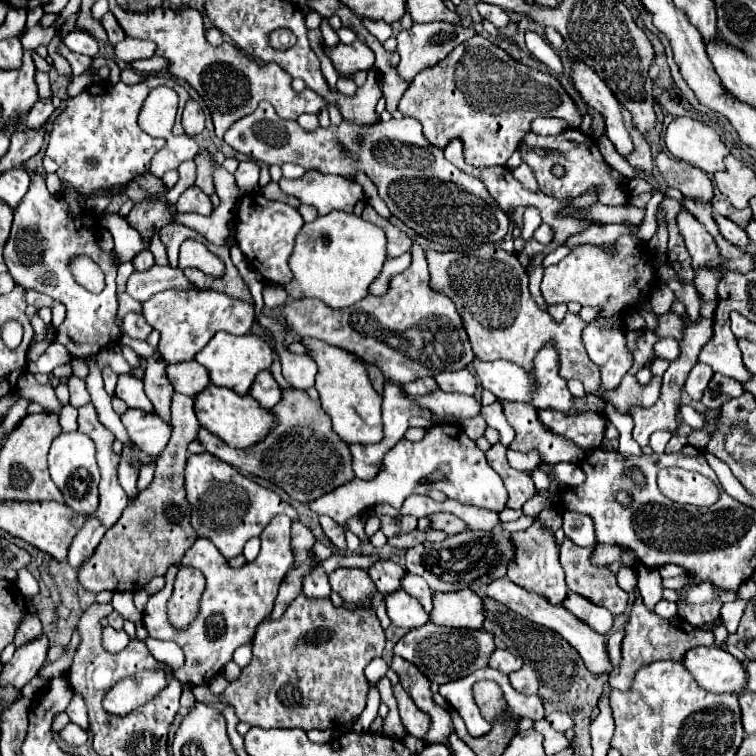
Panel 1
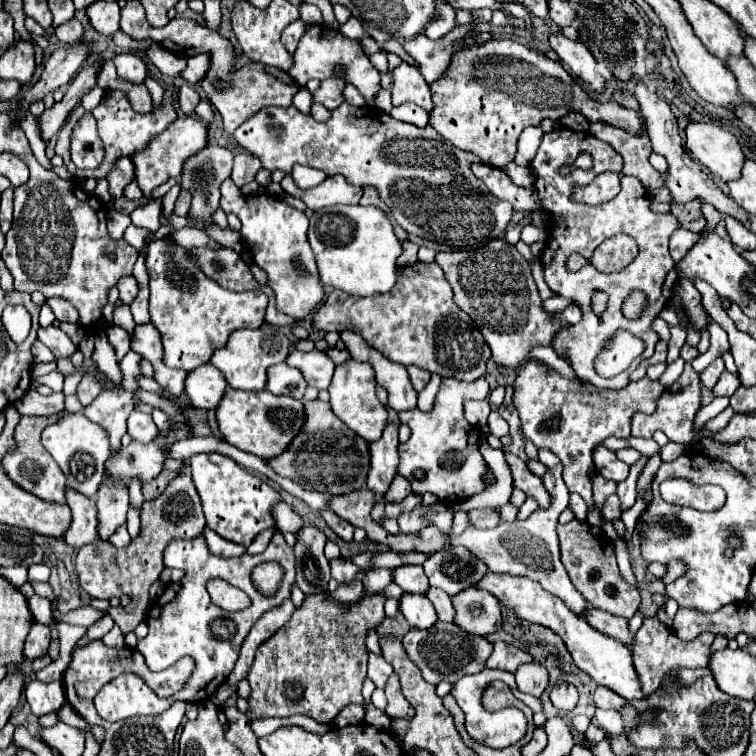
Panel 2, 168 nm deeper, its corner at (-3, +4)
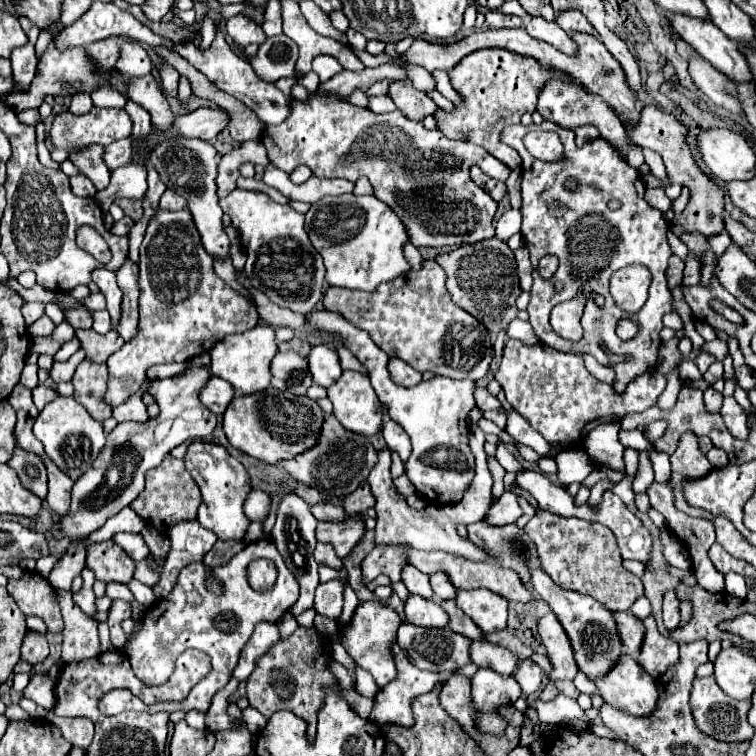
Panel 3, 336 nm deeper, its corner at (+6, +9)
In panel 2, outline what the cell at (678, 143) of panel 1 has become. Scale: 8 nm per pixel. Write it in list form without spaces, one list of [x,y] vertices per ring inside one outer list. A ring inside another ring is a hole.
[[[689,124],[685,132],[687,132],[687,138],[685,138],[687,150],[711,174],[717,174],[723,182],[731,182],[731,180],[741,178],[741,168],[743,168],[743,162],[745,162],[745,154],[741,150],[737,138],[731,132],[727,132],[727,130],[723,130],[715,124]]]

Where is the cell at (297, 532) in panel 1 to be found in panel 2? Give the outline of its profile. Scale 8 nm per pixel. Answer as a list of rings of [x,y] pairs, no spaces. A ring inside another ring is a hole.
[[[279,502],[273,506],[271,510],[271,516],[275,520],[275,526],[279,530],[285,530],[285,532],[297,532],[301,526],[303,526],[303,520],[291,510],[289,504],[285,502]]]

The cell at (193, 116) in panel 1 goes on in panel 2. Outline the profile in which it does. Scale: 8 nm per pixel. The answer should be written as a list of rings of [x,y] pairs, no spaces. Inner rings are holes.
[[[183,84],[179,88],[179,106],[181,106],[181,112],[187,114],[187,116],[191,116],[193,108],[197,106],[197,102],[199,102],[199,94],[193,90],[193,86]]]

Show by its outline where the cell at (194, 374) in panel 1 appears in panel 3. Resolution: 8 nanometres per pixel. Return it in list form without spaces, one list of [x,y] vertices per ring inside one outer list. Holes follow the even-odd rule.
[[[214,375],[206,381],[206,385],[200,391],[202,405],[206,405],[214,415],[222,415],[228,403],[232,401],[232,397],[234,397],[234,387],[230,387],[230,383]]]

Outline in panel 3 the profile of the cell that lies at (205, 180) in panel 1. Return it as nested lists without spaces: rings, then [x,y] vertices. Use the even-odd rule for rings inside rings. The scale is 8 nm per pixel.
[[[234,189],[228,197],[220,199],[220,207],[230,215],[232,225],[240,231],[240,239],[248,255],[244,271],[252,285],[280,307],[288,307],[304,315],[314,311],[316,303],[322,299],[324,265],[304,231],[304,215],[296,213],[290,205],[274,203],[260,191],[244,189]]]

